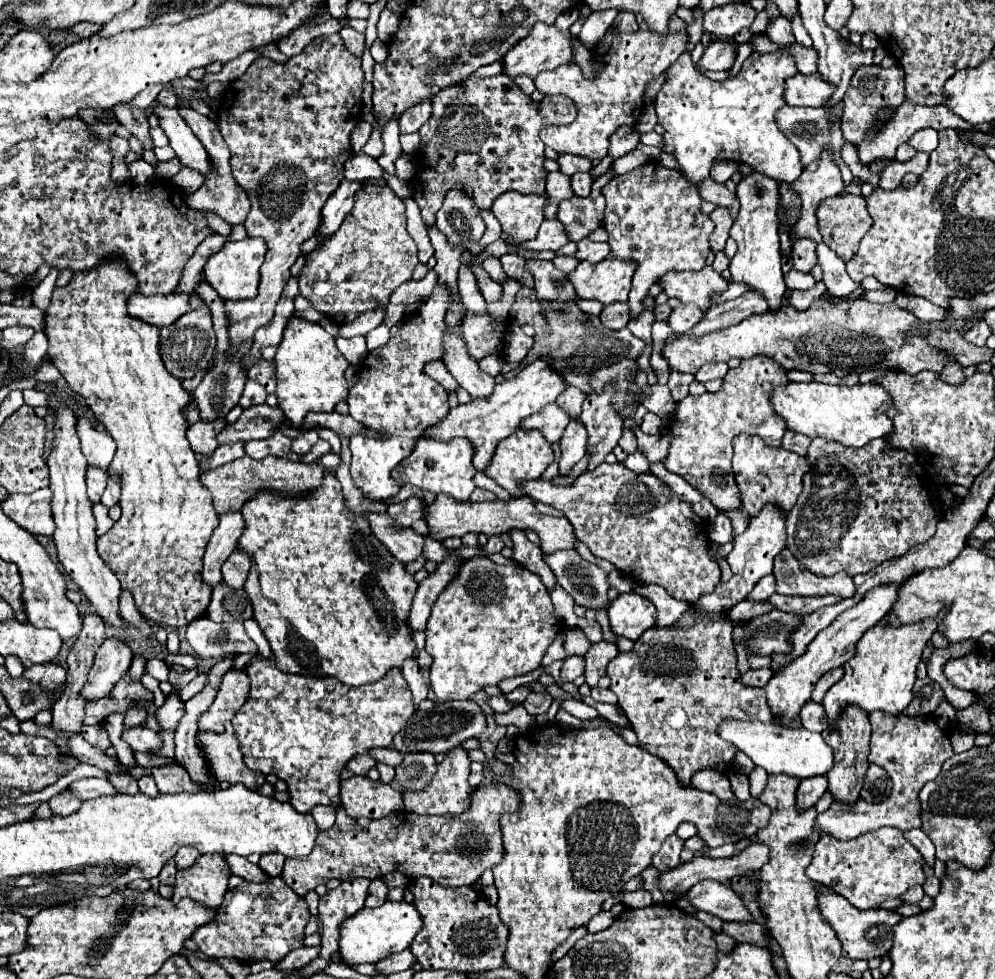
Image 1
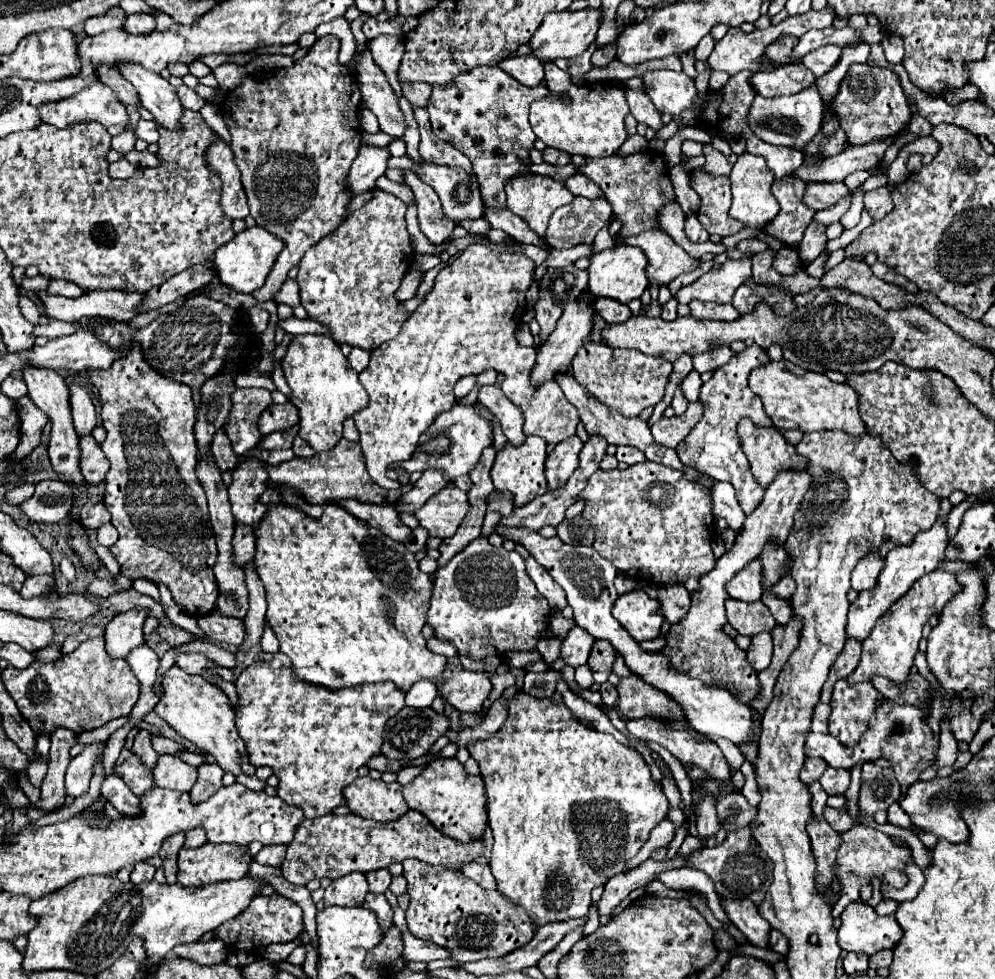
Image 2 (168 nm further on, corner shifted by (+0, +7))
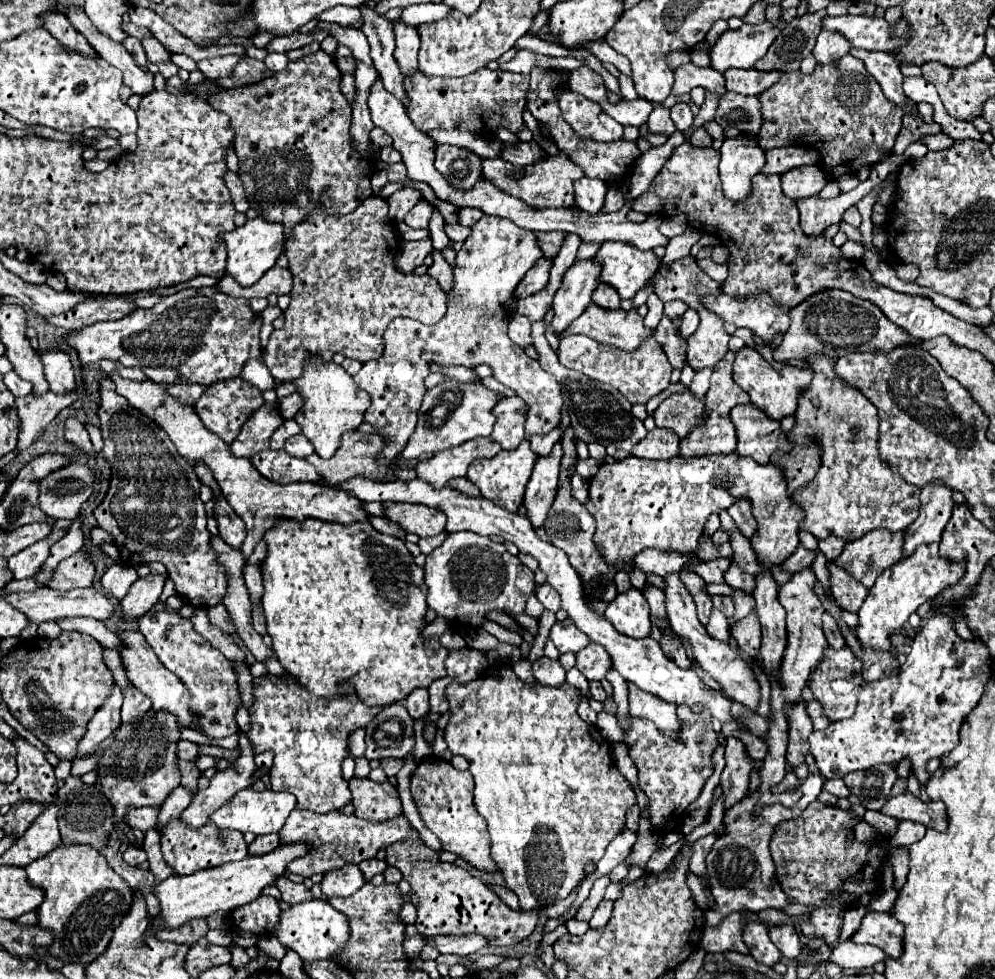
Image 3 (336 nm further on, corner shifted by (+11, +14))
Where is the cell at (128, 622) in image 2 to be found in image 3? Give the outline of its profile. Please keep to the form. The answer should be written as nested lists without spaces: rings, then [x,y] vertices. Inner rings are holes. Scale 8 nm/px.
[[[150,573],[148,577],[138,579],[130,587],[128,595],[120,601],[122,615],[136,619],[136,617],[140,617],[140,613],[150,611],[160,601],[164,583],[166,583],[166,575],[152,575]]]

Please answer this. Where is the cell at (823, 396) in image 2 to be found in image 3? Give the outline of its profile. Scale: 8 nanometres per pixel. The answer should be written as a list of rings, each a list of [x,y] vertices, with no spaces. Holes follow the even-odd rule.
[[[742,347],[740,351],[736,351],[732,379],[736,381],[736,385],[740,385],[750,395],[750,401],[754,405],[758,405],[760,409],[764,409],[764,413],[770,415],[772,419],[782,419],[796,411],[798,395],[810,383],[810,377],[812,377],[810,369],[798,369],[792,365],[774,369],[758,351],[754,351],[750,347]]]

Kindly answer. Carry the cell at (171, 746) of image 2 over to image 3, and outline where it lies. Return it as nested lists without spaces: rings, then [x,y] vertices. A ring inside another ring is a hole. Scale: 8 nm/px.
[[[180,741],[178,743],[178,759],[182,759],[182,761],[196,761],[198,755],[200,755],[198,745],[194,745],[190,741]]]

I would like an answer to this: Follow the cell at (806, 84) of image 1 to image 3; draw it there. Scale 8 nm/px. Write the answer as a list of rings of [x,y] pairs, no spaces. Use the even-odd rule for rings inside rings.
[[[728,69],[724,73],[726,79],[726,89],[728,91],[736,91],[742,95],[758,95],[762,91],[766,91],[768,87],[772,87],[778,79],[780,79],[780,71],[772,71],[772,73],[760,73],[756,69]]]

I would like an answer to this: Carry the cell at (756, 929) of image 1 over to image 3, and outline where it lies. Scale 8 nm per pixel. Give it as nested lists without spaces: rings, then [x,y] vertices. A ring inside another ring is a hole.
[[[778,925],[770,927],[770,939],[774,945],[788,957],[788,959],[798,959],[802,955],[802,941],[792,925]]]

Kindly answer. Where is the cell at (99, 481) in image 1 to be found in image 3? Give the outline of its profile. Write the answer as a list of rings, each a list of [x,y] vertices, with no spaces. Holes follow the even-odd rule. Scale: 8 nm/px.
[[[70,417],[70,419],[66,419],[64,425],[66,425],[66,439],[70,443],[74,443],[76,447],[84,449],[86,453],[92,453],[92,443],[90,443],[84,423],[80,423],[76,417]]]

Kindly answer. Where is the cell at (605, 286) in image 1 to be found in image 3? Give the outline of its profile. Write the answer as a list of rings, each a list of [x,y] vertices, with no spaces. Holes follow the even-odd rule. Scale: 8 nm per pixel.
[[[606,241],[594,259],[602,265],[600,281],[616,287],[622,299],[632,299],[644,289],[662,263],[652,251],[640,251],[620,241]]]

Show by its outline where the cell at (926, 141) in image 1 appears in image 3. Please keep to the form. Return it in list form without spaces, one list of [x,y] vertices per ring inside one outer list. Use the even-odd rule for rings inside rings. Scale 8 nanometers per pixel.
[[[852,49],[850,51],[854,57],[858,57],[866,71],[880,83],[884,95],[896,103],[898,107],[904,107],[904,103],[912,105],[912,111],[916,111],[916,103],[908,101],[908,97],[902,91],[902,73],[900,73],[900,63],[896,61],[896,57],[888,55],[888,53],[876,53],[876,51],[862,51],[862,49]]]

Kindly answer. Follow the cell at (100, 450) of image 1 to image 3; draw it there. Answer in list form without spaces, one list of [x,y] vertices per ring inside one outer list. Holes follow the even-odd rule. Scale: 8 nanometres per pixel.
[[[50,349],[40,353],[44,365],[44,377],[54,393],[64,393],[74,387],[74,367],[68,353],[60,349]]]

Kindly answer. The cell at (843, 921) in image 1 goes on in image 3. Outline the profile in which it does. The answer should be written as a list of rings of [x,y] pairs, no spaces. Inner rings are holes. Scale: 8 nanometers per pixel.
[[[878,911],[866,913],[858,933],[852,935],[852,941],[880,947],[888,957],[902,955],[902,939],[904,939],[904,927],[900,925],[900,921],[896,921],[888,913]]]

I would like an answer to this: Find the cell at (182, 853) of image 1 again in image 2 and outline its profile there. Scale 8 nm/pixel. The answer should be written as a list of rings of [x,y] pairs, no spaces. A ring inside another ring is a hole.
[[[195,828],[195,830],[191,830],[191,832],[187,832],[185,834],[185,848],[199,848],[199,846],[203,846],[207,840],[205,840],[205,836],[203,836],[203,830],[199,828]]]

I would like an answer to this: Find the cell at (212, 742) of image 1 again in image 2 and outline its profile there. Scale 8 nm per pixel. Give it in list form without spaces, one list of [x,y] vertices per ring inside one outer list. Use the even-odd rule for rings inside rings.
[[[173,666],[163,678],[163,696],[155,706],[155,712],[185,740],[195,744],[199,750],[211,754],[215,762],[223,768],[223,772],[229,772],[233,776],[255,774],[255,766],[247,760],[245,744],[235,728],[233,706],[229,704],[227,694],[219,686],[201,680],[201,676],[187,674],[179,666]]]

